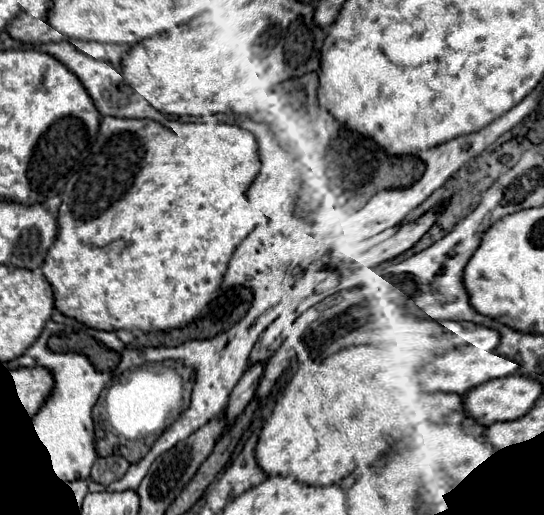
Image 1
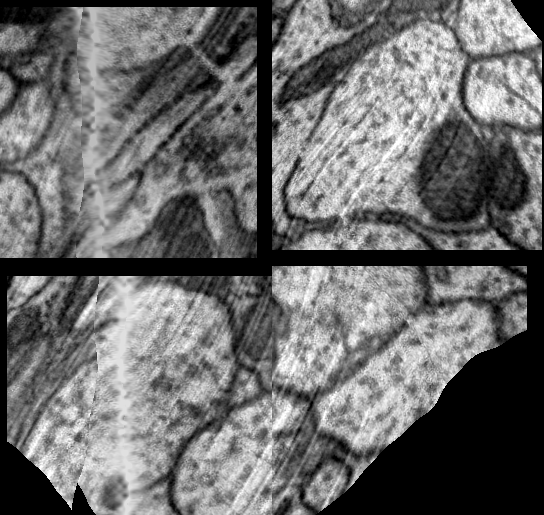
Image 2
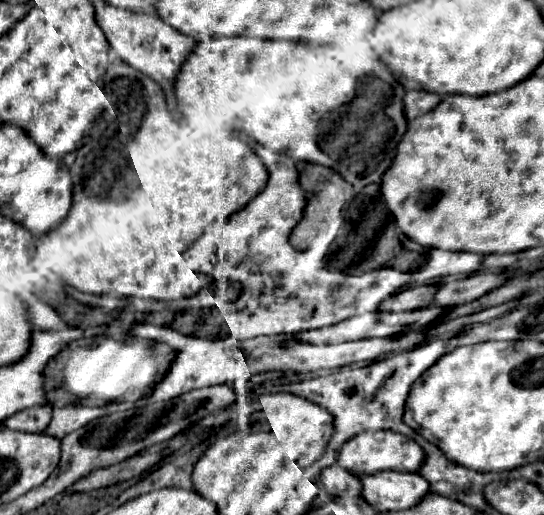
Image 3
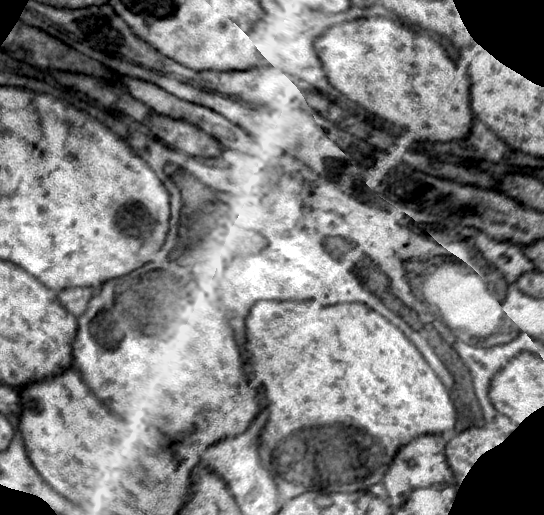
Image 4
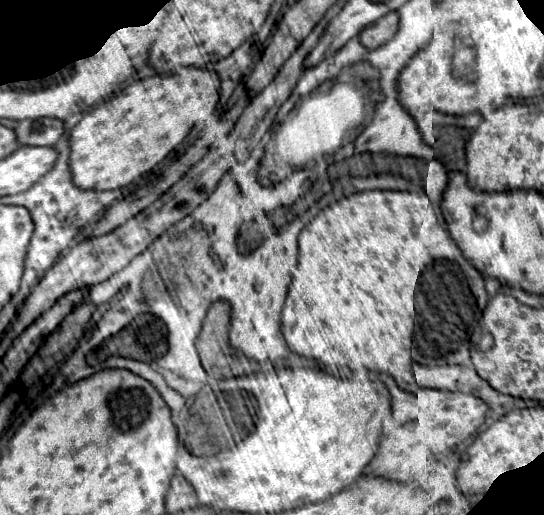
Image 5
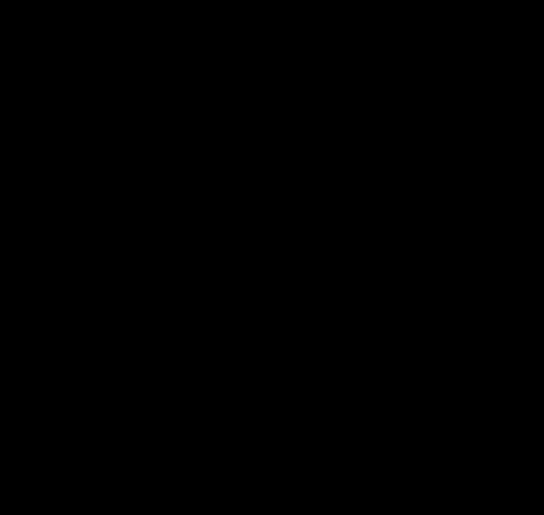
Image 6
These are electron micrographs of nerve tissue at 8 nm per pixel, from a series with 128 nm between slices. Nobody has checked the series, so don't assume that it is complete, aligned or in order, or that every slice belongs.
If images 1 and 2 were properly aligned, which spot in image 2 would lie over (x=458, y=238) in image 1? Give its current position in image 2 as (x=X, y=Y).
(x=63, y=237)

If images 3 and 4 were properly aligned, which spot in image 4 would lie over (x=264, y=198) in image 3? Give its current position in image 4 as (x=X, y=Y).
(x=266, y=296)

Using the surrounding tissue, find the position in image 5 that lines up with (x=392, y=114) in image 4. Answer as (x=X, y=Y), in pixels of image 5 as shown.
(x=186, y=132)

